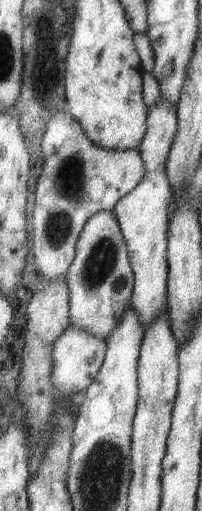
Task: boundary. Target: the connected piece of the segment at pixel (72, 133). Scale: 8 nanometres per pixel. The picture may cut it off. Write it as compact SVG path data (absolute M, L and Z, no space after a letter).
M63 109L48 122L43 135L42 171L37 185L35 208L30 221L33 225L33 255L36 274L45 280L56 281L67 277L72 264L75 263L79 239L83 235L87 223L100 212L114 212L119 201L131 194L147 175L147 165L144 163L139 149L113 150L106 149L93 142L78 121Z

